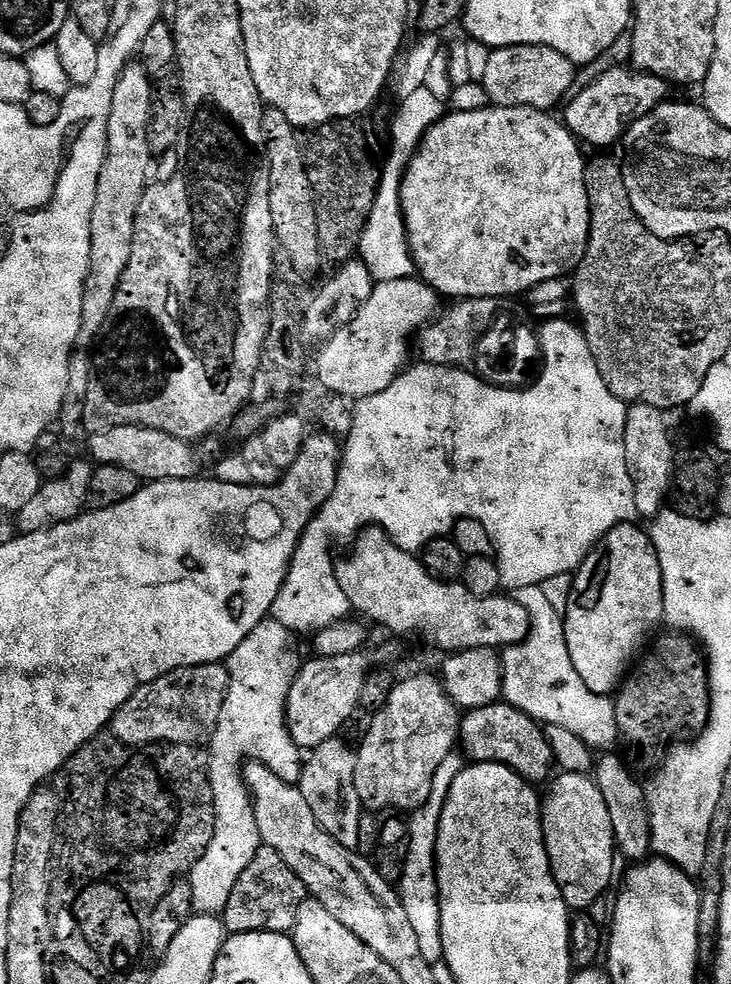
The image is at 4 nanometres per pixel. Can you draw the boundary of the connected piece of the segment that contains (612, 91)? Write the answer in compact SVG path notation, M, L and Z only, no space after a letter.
M635 66L609 70L567 101L562 119L577 140L585 145L593 144L596 150L608 150L611 144L619 145L623 141L624 133L632 124L665 103L669 99L668 91L670 85L667 80L642 72Z

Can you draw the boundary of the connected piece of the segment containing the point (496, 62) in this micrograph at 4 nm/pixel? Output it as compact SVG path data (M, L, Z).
M523 44L497 48L489 56L492 57L484 68L482 83L488 91L489 101L502 108L555 109L555 104L565 103L576 83L577 65L572 64L566 54L558 54L558 50L550 46Z

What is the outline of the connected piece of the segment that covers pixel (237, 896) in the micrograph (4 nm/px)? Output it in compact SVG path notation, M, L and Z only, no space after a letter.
M261 846L230 894L229 904L222 913L224 927L234 936L251 932L291 933L300 917L300 907L309 896L302 878L286 863L282 854Z

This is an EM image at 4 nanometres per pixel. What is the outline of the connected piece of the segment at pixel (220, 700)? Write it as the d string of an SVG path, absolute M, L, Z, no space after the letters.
M223 663L179 668L142 685L117 710L110 731L124 744L134 748L142 748L145 744L203 745L216 734L229 686L228 669Z

